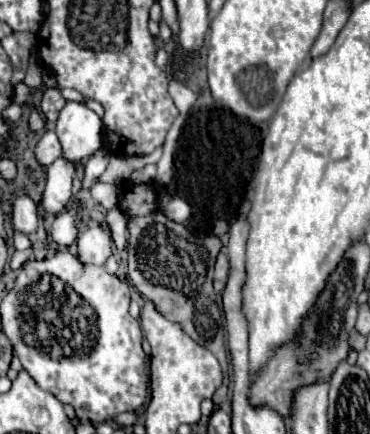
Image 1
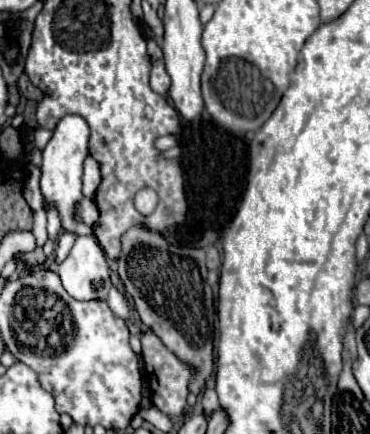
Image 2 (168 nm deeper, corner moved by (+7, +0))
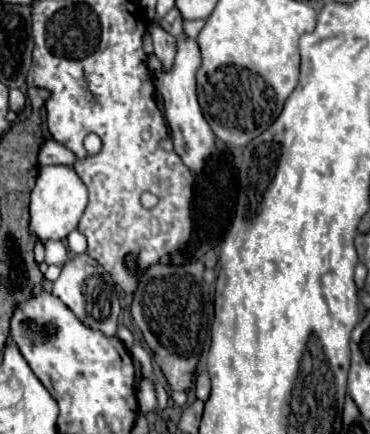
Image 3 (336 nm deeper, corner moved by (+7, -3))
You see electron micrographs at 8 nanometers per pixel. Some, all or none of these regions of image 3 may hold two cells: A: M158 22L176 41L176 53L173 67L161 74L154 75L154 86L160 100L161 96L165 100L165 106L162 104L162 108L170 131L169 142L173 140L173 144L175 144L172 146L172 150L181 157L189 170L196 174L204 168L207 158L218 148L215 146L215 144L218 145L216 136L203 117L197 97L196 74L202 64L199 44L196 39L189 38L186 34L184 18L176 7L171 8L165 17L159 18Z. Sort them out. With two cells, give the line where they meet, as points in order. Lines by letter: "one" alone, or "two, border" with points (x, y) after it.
A: one

